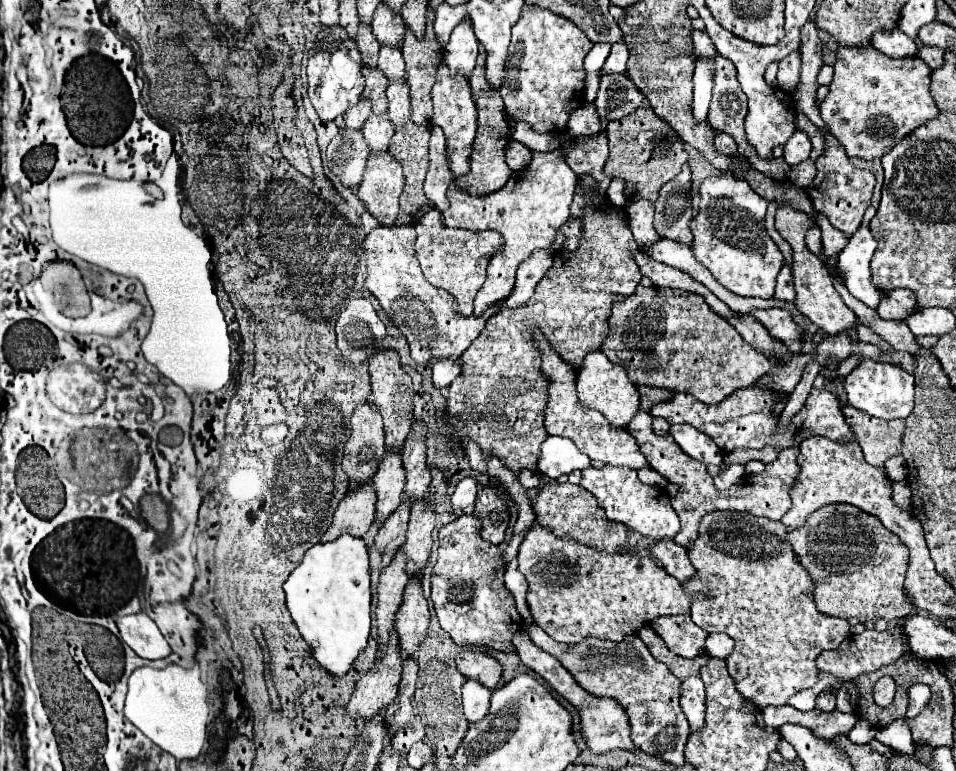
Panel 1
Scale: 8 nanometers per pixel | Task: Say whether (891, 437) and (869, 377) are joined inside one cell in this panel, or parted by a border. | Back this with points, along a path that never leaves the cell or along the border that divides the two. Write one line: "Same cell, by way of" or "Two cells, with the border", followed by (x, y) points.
Two cells, with the border (844, 402), (847, 402), (848, 406), (852, 406), (852, 408), (864, 414), (869, 414), (882, 420), (905, 420)

